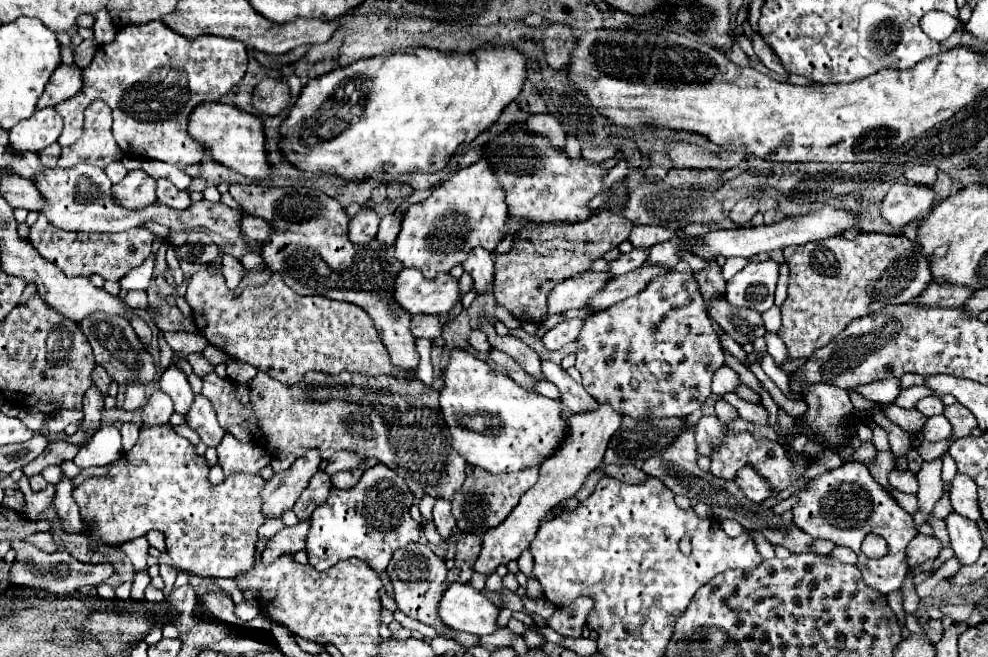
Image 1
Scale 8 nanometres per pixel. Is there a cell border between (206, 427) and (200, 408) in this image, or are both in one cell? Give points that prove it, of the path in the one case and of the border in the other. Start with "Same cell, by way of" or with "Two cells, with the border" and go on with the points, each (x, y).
Same cell, by way of (208, 417)

